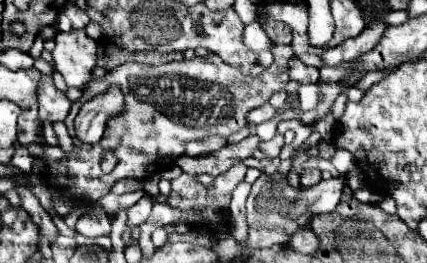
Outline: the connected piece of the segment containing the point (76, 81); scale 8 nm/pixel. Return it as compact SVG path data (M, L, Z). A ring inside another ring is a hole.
M85 30L59 32L55 36L53 62L67 86L83 90L93 80L93 68L97 66L97 42L91 40Z

